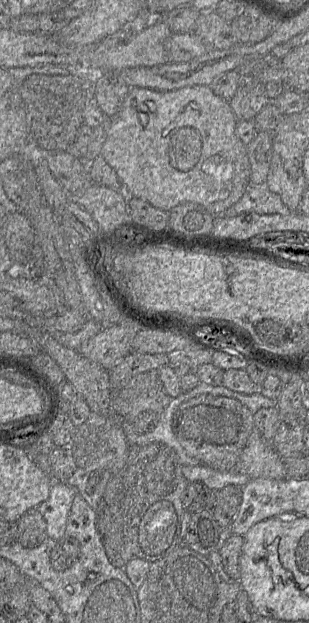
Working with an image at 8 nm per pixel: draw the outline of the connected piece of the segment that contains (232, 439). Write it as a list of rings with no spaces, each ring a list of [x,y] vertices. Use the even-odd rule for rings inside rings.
[[[200,395],[182,403],[173,416],[172,432],[186,453],[199,464],[232,471],[255,430],[254,414],[236,399]]]

